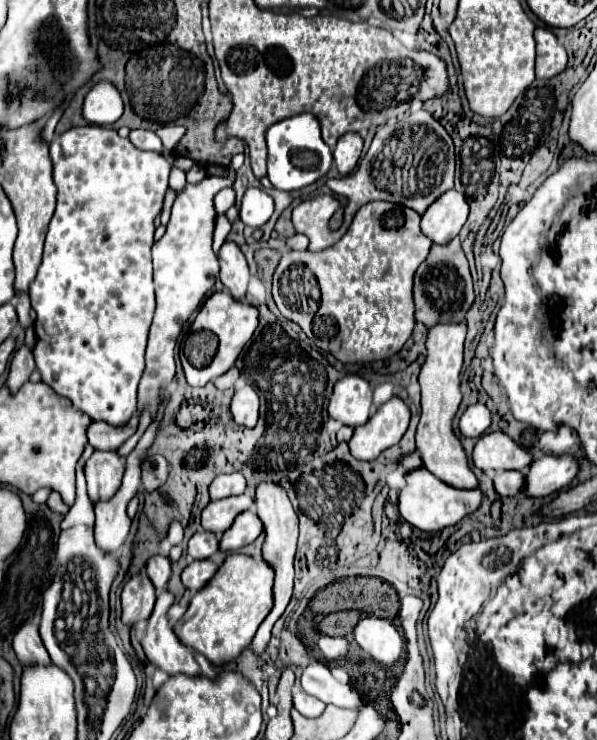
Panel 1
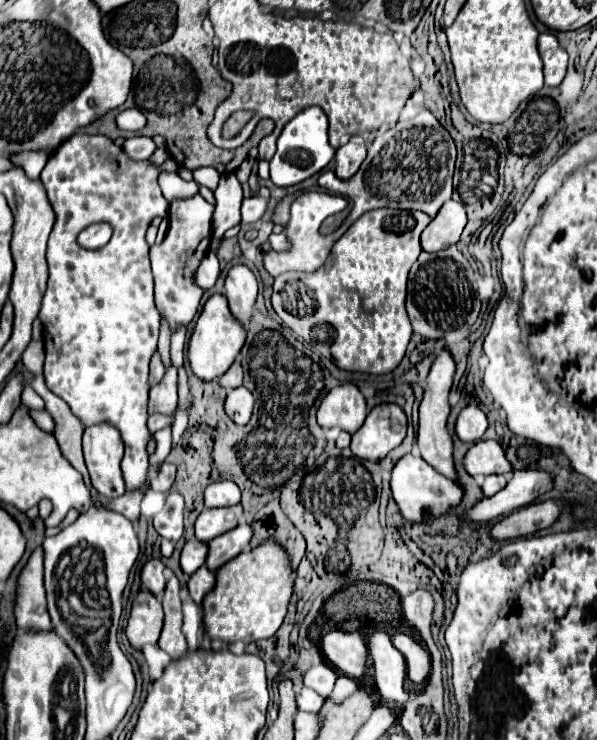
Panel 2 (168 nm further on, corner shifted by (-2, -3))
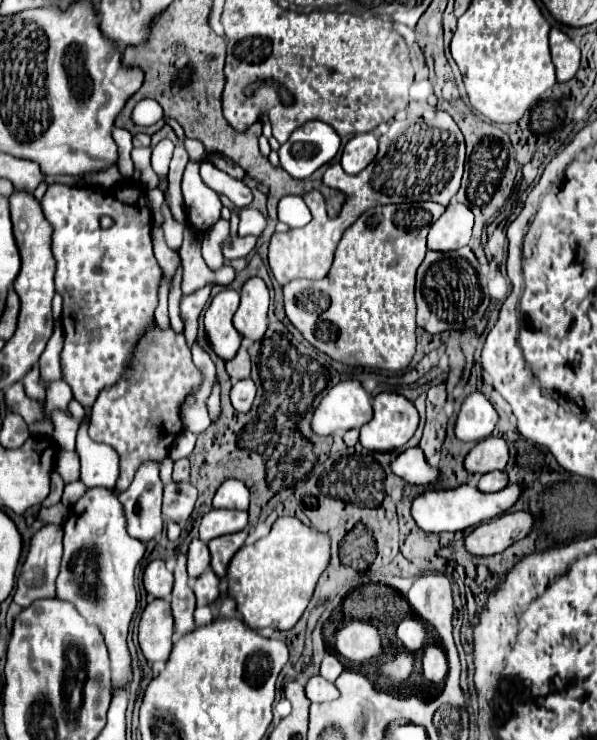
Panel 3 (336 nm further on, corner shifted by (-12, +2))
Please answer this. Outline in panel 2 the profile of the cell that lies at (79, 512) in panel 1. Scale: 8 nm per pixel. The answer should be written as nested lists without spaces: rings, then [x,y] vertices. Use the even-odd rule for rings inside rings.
[[[30,410],[30,414],[32,414],[34,420],[38,422],[38,426],[42,426],[42,430],[46,430],[46,432],[54,432],[54,430],[56,430],[56,420],[50,416],[48,410],[42,410],[42,412]]]

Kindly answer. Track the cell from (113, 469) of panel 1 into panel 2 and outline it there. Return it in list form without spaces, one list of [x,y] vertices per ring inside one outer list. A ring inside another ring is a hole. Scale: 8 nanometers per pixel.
[[[108,424],[90,426],[84,430],[82,444],[92,486],[102,496],[122,496],[126,492],[126,484],[120,470],[124,456],[120,432]]]

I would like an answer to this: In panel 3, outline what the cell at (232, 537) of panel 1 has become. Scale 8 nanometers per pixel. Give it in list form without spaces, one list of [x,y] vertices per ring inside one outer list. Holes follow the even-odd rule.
[[[248,529],[244,531],[238,531],[238,533],[232,533],[232,535],[222,535],[222,537],[216,537],[208,543],[208,549],[210,549],[210,565],[214,569],[214,573],[218,577],[224,577],[226,575],[226,569],[228,569],[228,563],[230,559],[234,557],[234,553],[244,545],[248,537]]]

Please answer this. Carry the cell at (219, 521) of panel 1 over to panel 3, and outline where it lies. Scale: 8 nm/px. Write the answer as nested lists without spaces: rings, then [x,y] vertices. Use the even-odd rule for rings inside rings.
[[[212,509],[202,517],[200,523],[200,541],[208,543],[214,537],[222,537],[228,533],[238,533],[248,527],[248,513],[246,511],[220,511]]]

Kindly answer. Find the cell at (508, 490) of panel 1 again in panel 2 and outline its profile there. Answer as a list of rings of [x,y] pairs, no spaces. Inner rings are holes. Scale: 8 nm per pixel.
[[[486,476],[484,484],[482,484],[482,492],[484,492],[484,496],[494,496],[504,486],[506,486],[506,478],[504,476]]]

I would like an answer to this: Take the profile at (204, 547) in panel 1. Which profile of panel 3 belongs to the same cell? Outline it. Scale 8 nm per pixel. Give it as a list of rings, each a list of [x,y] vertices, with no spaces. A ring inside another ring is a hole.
[[[194,539],[190,543],[186,557],[188,557],[188,577],[190,579],[196,579],[198,575],[202,575],[210,565],[210,551],[206,543],[202,543],[200,539]]]

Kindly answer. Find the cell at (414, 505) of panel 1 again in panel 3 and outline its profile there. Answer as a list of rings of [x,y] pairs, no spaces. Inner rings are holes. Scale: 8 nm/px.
[[[412,447],[402,451],[392,463],[392,473],[402,477],[410,485],[430,485],[438,479],[440,471],[436,467],[430,467],[424,459],[424,453],[420,447]]]

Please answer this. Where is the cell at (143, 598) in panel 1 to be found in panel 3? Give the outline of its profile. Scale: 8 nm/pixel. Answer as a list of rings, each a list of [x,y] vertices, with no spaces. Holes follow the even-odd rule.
[[[166,599],[150,601],[142,611],[138,631],[138,643],[148,663],[168,661],[172,651],[172,633],[174,619],[170,613],[170,601]]]

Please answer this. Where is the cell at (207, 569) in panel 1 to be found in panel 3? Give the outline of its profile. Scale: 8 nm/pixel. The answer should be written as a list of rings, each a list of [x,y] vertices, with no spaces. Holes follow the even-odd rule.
[[[208,569],[204,575],[200,575],[194,583],[194,595],[196,595],[196,605],[200,607],[200,603],[210,603],[216,601],[220,591],[218,591],[218,583],[220,579],[216,577],[216,573],[212,569]]]

